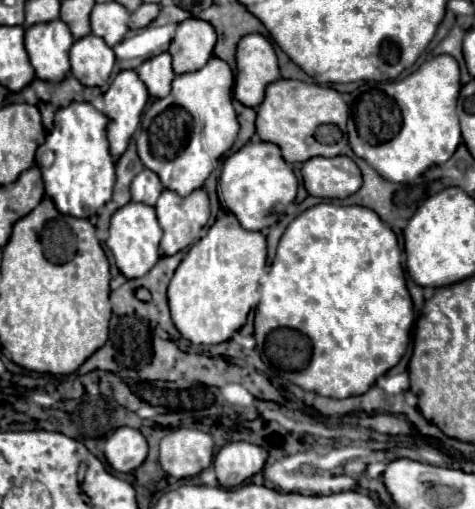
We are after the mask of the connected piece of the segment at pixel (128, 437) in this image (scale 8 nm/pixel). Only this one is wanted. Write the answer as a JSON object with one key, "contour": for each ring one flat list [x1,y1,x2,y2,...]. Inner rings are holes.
{"contour":[[118,427,106,441,104,453,114,471,128,473,144,463,148,455,148,443,138,429]]}

